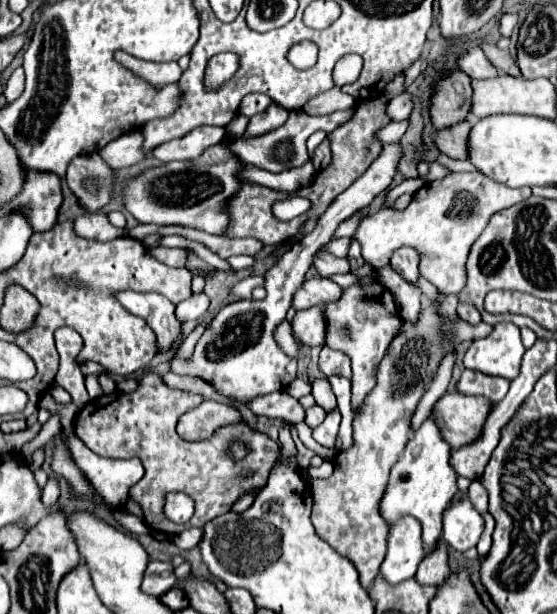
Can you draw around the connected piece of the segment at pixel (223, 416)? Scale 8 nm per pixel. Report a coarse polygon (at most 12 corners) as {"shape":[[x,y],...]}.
{"shape":[[204,400],[178,418],[184,440],[210,438],[240,420],[232,406]]}

